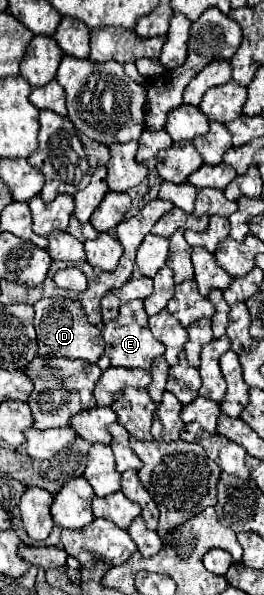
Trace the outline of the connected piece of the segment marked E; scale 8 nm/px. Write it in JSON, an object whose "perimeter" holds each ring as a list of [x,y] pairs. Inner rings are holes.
{"perimeter":[[[132,301],[132,303],[126,303],[120,307],[120,315],[116,319],[112,319],[108,323],[108,333],[110,335],[106,339],[106,351],[104,355],[110,357],[112,365],[114,367],[126,367],[126,369],[144,369],[144,371],[150,371],[152,367],[152,361],[160,355],[164,355],[164,345],[160,341],[154,339],[152,331],[148,329],[148,315],[144,311],[144,305],[142,301]]]}

